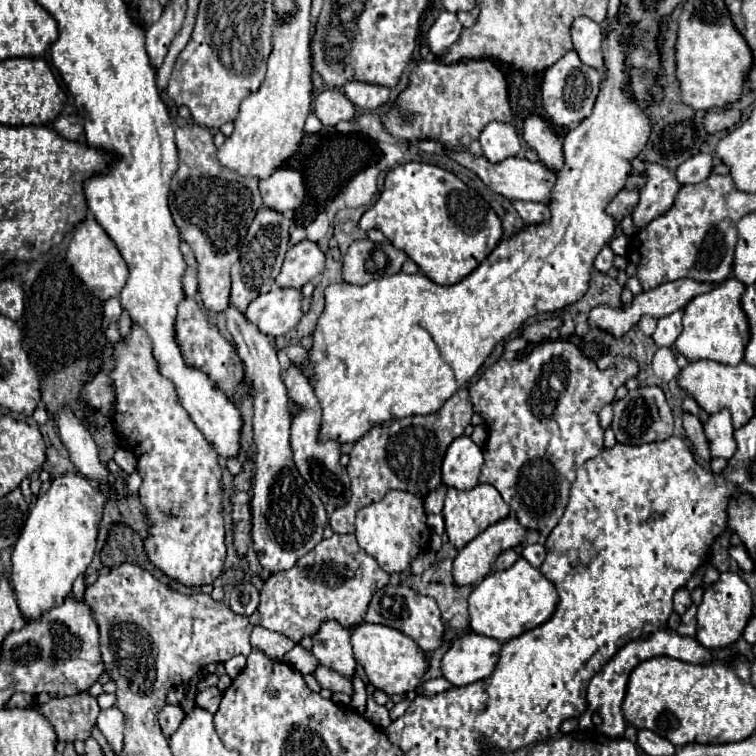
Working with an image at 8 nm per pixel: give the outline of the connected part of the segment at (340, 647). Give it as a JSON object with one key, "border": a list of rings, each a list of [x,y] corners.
{"border":[[[325,619],[319,631],[313,635],[313,655],[323,667],[329,667],[347,677],[355,671],[355,659],[349,641],[349,629],[335,619]]]}

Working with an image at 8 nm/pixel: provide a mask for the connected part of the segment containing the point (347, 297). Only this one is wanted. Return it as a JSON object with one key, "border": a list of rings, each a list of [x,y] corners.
{"border":[[[619,9],[619,13],[607,21],[607,33],[603,35],[603,43],[601,43],[601,51],[603,51],[603,61],[605,61],[605,79],[601,81],[601,89],[599,89],[599,95],[597,95],[597,101],[595,101],[595,107],[593,107],[593,113],[583,119],[577,127],[573,127],[565,137],[563,137],[563,155],[565,155],[565,163],[559,171],[553,171],[549,169],[553,175],[555,175],[555,185],[551,189],[551,199],[549,199],[549,211],[551,211],[551,217],[547,221],[541,221],[541,223],[533,223],[533,225],[525,225],[525,229],[521,229],[519,233],[511,235],[511,237],[505,237],[495,249],[493,253],[473,271],[469,273],[465,279],[461,279],[459,283],[455,285],[437,285],[433,283],[429,277],[425,277],[423,273],[415,273],[415,275],[407,275],[403,271],[399,271],[397,275],[391,275],[391,277],[381,277],[381,279],[375,279],[375,281],[369,281],[367,285],[363,287],[357,287],[357,285],[351,285],[351,283],[337,283],[337,285],[329,285],[325,289],[325,311],[323,315],[319,317],[319,323],[317,323],[317,329],[313,333],[313,347],[309,351],[311,355],[311,365],[309,367],[303,367],[303,373],[309,377],[309,381],[313,383],[313,389],[315,389],[315,395],[319,397],[319,403],[323,407],[323,425],[321,425],[321,437],[323,439],[337,439],[341,443],[347,443],[347,441],[357,441],[361,439],[371,427],[375,425],[383,425],[383,423],[391,423],[395,419],[403,419],[403,417],[411,417],[411,415],[431,415],[431,413],[437,413],[445,401],[459,389],[467,387],[469,381],[477,375],[477,371],[481,369],[481,365],[487,361],[487,357],[491,355],[491,351],[495,349],[497,343],[505,341],[513,331],[517,331],[529,317],[535,317],[539,313],[553,313],[553,311],[559,311],[563,309],[567,303],[575,303],[583,297],[583,293],[589,289],[589,279],[591,279],[591,273],[593,273],[593,261],[597,257],[597,253],[609,245],[611,237],[615,235],[615,227],[617,227],[617,221],[607,213],[607,205],[613,201],[613,197],[625,187],[627,183],[627,177],[631,173],[631,159],[635,159],[647,145],[649,141],[649,135],[651,135],[651,119],[649,115],[645,113],[645,109],[641,107],[641,103],[635,99],[629,83],[631,83],[631,75],[629,75],[629,65],[627,65],[627,55],[631,49],[635,49],[635,23],[623,23],[621,21],[621,15],[623,11]]]}

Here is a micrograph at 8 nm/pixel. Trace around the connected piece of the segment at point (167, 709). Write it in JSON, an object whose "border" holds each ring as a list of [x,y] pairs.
{"border":[[[165,705],[161,711],[159,711],[159,725],[163,729],[163,735],[169,739],[181,725],[185,713],[181,711],[181,707],[177,705]]]}

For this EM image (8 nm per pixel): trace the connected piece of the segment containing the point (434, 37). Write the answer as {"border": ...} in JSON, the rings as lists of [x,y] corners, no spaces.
{"border":[[[443,11],[437,21],[433,23],[433,27],[429,29],[429,47],[431,47],[431,53],[435,57],[443,57],[447,55],[449,47],[455,45],[461,37],[461,31],[463,31],[463,25],[459,23],[457,15],[455,13],[449,13],[449,11]]]}

